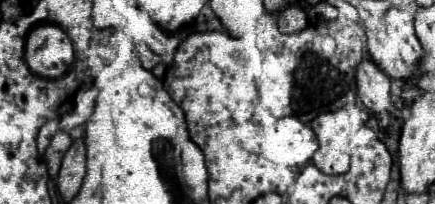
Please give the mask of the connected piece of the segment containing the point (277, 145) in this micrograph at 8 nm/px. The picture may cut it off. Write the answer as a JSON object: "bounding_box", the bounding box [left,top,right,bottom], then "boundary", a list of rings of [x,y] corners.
{"bounding_box":[262,117,318,167],"boundary":[[[282,117],[274,125],[266,127],[262,133],[262,157],[272,163],[286,165],[286,167],[304,167],[312,163],[314,153],[318,151],[318,137],[310,125],[304,125],[296,117]]]}

